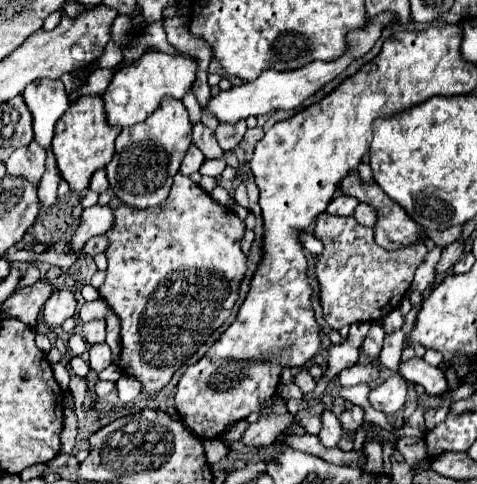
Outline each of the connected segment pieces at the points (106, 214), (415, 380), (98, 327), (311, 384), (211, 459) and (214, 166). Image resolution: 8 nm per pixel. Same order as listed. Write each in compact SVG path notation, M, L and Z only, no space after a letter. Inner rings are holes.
M96 204L92 208L86 208L80 216L80 226L70 240L68 254L78 254L84 248L86 240L90 240L96 234L104 234L112 226L112 220L114 220L114 216L112 216L112 210L108 206Z
M412 358L410 362L400 362L400 372L412 384L422 384L428 394L440 396L440 394L444 394L448 390L444 370L430 366L420 358Z
M90 320L82 326L82 336L88 344L104 342L106 338L106 322L104 320Z
M302 370L300 374L296 374L294 384L296 384L304 394L308 394L308 392L312 392L312 390L316 388L316 380L314 380L306 370Z
M216 439L203 440L202 445L204 446L204 451L206 454L206 461L208 464L215 464L221 459L225 458L229 452L229 447L227 447L222 441Z
M216 158L216 160L206 160L206 162L202 164L202 168L200 168L200 174L202 174L202 176L212 176L212 178L218 178L218 176L222 174L224 166L226 166L224 158Z

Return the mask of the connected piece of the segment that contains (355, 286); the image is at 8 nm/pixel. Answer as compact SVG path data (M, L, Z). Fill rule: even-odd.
M324 212L316 218L314 236L324 244L324 252L316 258L316 276L322 288L320 300L324 308L324 318L334 330L340 330L342 326L354 324L354 322L376 322L376 320L382 320L382 316L386 316L388 312L396 310L412 284L416 268L422 264L422 260L428 254L428 248L424 244L418 244L418 250L388 252L380 248L374 242L374 230L358 224L354 216L334 216Z

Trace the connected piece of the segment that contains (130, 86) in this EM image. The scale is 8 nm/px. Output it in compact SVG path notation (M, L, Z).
M146 52L140 60L136 60L130 66L124 66L116 72L110 86L104 92L104 104L108 122L112 126L132 126L138 122L144 122L152 112L158 110L164 96L172 96L176 100L182 100L186 92L190 92L194 80L196 80L198 64L194 58L184 56L180 52L166 54L166 52Z

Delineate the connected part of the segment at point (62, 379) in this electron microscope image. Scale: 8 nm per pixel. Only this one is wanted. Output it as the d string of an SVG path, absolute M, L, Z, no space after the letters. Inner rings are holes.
M58 362L52 365L52 370L55 380L58 382L63 391L68 389L70 382L70 374L63 362Z

